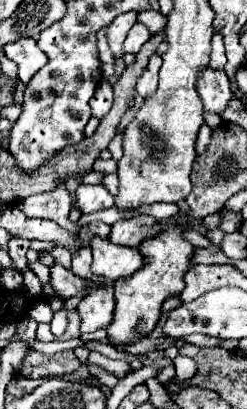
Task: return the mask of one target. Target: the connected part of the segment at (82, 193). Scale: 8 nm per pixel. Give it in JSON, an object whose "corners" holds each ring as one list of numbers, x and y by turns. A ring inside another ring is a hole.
{"corners":[[78,184,76,188,76,206,82,214,92,214,98,210,106,210,114,206,114,196,102,186,90,186,90,184]]}

